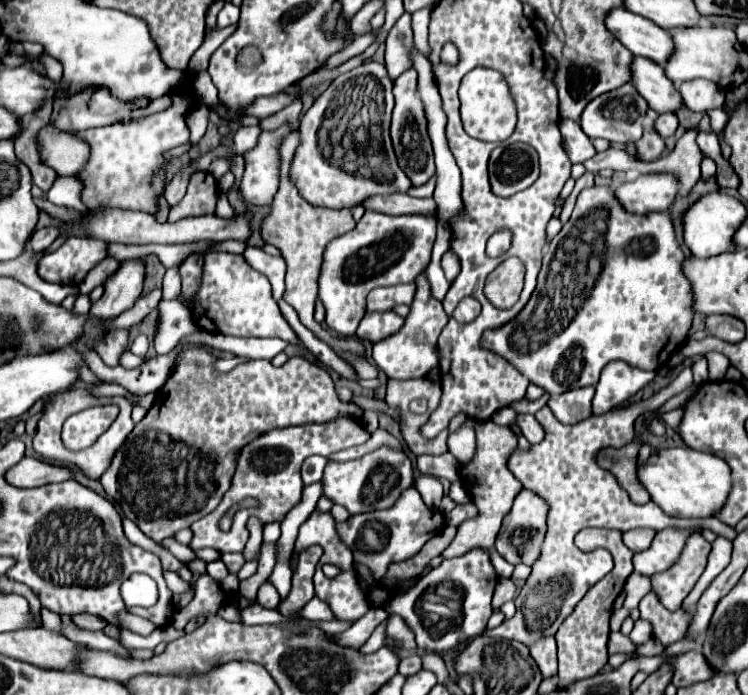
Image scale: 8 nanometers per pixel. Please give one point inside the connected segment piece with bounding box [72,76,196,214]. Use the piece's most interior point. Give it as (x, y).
(126, 169)

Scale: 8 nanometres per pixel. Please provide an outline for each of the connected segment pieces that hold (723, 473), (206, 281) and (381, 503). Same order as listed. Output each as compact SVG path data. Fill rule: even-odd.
M662 448L652 452L648 460L636 468L636 476L650 494L650 500L668 516L676 518L714 516L726 502L732 486L732 474L722 458L692 448Z
M206 252L204 266L202 266L202 280L200 288L194 296L192 306L194 322L206 330L242 338L282 338L290 344L300 344L294 330L288 326L286 318L282 316L278 304L272 298L270 282L264 274L256 272L244 256L228 254L228 252Z
M382 446L358 460L350 462L328 462L324 470L324 496L342 504L350 514L362 514L370 510L390 508L402 490L410 488L414 482L412 462L404 452Z

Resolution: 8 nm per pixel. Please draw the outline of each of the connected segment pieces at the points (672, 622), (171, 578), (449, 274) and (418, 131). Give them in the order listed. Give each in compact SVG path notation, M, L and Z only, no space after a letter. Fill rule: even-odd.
M648 594L646 598L642 598L640 602L640 616L650 620L654 626L654 636L664 644L672 644L676 640L682 640L692 614L686 614L682 608L676 612L668 612L656 598L656 594Z
M166 570L164 572L164 578L166 578L166 584L168 584L168 588L174 592L174 594L182 594L182 592L186 592L190 586L176 574L176 572L170 572L170 570Z
M446 252L446 254L442 256L440 266L442 266L444 276L446 276L448 282L454 282L454 278L460 274L460 260L458 260L458 256L452 254L452 252Z
M408 68L396 82L394 82L394 98L396 98L396 106L394 106L394 114L392 114L392 128L390 128L390 136L392 136L392 144L396 150L396 158L400 168L404 170L404 174L412 180L414 186L422 186L426 184L436 168L434 168L434 154L432 154L432 144L428 138L428 130L426 130L426 116L424 116L424 106L418 98L416 92L416 80L418 74L414 68Z

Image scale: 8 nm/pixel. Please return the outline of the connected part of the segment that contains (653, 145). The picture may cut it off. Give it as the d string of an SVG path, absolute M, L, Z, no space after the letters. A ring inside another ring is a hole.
M646 126L642 138L636 142L636 156L644 162L650 162L650 160L656 160L658 156L662 156L662 150L664 150L664 140L660 134L654 132L652 126Z

